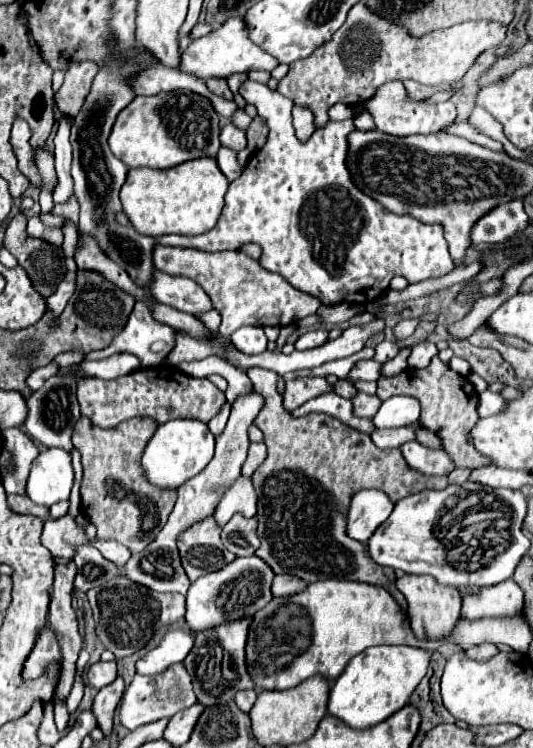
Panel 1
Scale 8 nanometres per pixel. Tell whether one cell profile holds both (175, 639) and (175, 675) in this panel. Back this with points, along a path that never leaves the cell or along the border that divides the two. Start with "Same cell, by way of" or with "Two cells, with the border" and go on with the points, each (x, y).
Two cells, with the border (137, 673), (141, 675), (153, 676), (156, 674), (164, 673), (168, 668), (170, 668), (170, 666), (176, 665), (177, 663), (184, 663)

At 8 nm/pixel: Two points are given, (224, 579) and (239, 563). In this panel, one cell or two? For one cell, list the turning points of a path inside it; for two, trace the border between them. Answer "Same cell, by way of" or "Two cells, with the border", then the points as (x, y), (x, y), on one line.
Same cell, by way of (232, 573)

